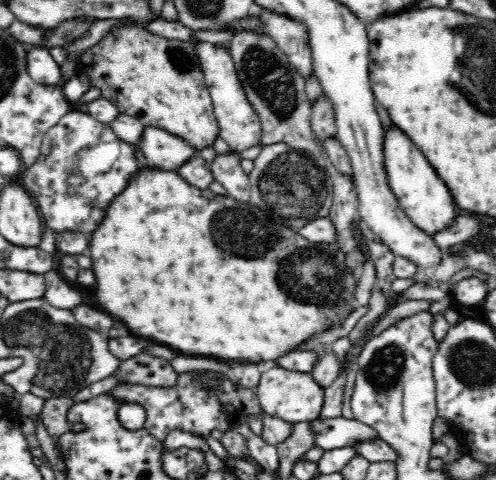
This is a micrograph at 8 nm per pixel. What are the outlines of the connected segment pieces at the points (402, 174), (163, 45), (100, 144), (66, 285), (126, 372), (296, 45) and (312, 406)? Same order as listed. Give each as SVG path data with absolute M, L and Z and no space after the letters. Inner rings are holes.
M394 124L383 128L383 155L388 185L408 219L432 238L450 226L456 218L456 203L450 189L436 174L424 153Z
M140 25L114 27L96 45L79 57L77 74L87 76L90 86L100 88L102 99L109 100L119 112L137 118L146 127L161 128L176 135L200 152L219 136L219 126L213 111L211 96L205 83L195 44L179 39L166 39L150 33Z
M77 109L67 112L58 124L44 134L39 159L22 170L22 186L39 209L44 226L55 234L82 232L90 236L90 232L94 232L102 222L110 202L120 196L120 192L127 188L132 177L140 170L134 149L131 144L124 142L110 125L105 125Z
M55 268L44 275L46 283L45 295L43 296L53 307L58 310L72 310L82 304L82 294L72 290L70 281L66 280L60 271Z
M148 353L137 354L128 360L120 361L113 375L119 384L127 382L129 385L143 384L160 388L174 386L179 376L170 360Z
M264 8L257 14L263 30L288 55L298 74L305 78L313 72L312 55L308 44L308 31L300 19L292 19Z
M278 365L261 374L254 391L264 413L292 424L318 418L324 404L325 388L314 380L311 373L293 371Z

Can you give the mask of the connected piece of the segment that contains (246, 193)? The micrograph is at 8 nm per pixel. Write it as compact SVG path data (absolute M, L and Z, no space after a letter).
M235 152L217 154L211 162L212 175L228 191L229 197L242 203L251 201L249 174L240 165L241 157Z

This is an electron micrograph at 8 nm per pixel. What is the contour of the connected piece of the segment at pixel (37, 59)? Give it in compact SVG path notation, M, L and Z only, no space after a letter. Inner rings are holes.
M29 46L27 48L27 71L41 85L62 86L60 65L54 60L49 49Z

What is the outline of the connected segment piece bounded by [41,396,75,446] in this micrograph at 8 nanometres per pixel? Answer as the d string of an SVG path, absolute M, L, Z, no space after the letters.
M60 396L60 398L45 399L41 410L41 420L43 421L48 434L53 439L55 446L60 435L70 430L70 424L66 421L66 412L74 404L73 397Z

